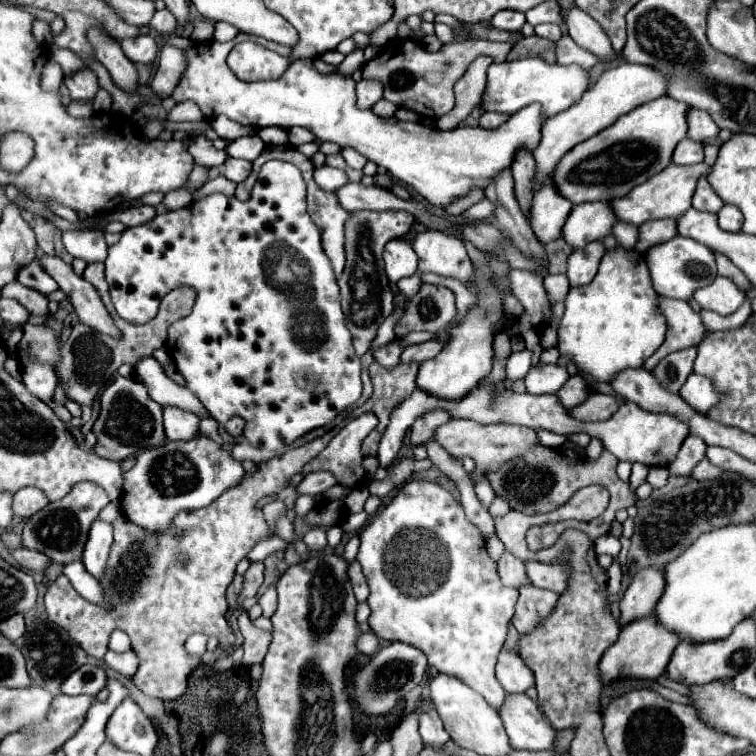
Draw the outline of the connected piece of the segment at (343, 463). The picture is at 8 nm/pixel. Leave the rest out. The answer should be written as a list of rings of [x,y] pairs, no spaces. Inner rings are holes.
[[[363,413],[363,415],[355,417],[355,419],[351,419],[351,421],[331,439],[331,443],[323,449],[323,453],[303,467],[303,473],[307,475],[307,473],[313,473],[313,471],[331,471],[331,473],[339,479],[339,485],[343,485],[343,487],[347,487],[347,489],[353,489],[357,483],[361,485],[363,479],[365,479],[365,471],[363,471],[363,467],[361,467],[361,459],[363,459],[363,455],[361,455],[361,441],[365,439],[365,435],[367,435],[375,425],[377,425],[377,417],[375,417],[373,413]]]

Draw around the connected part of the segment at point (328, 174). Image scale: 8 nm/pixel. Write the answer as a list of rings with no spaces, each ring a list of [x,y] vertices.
[[[323,165],[323,167],[315,169],[315,181],[325,191],[337,191],[345,183],[349,183],[349,177],[347,177],[347,173],[343,169]]]

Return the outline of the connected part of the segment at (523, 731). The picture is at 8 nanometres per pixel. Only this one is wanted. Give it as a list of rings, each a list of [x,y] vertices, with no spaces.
[[[507,693],[507,699],[503,701],[503,707],[499,707],[497,713],[515,749],[543,751],[553,745],[557,731],[545,719],[537,703],[531,701],[525,693],[523,695]]]

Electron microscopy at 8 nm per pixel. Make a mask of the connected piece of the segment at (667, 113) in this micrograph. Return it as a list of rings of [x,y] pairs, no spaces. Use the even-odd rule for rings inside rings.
[[[659,97],[619,117],[611,127],[583,143],[577,143],[569,153],[565,153],[553,175],[557,189],[575,205],[587,201],[611,201],[627,195],[635,185],[645,183],[671,163],[677,143],[687,137],[687,111],[687,103],[679,103],[671,97]]]

